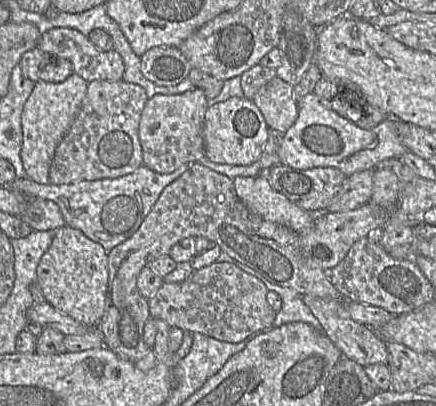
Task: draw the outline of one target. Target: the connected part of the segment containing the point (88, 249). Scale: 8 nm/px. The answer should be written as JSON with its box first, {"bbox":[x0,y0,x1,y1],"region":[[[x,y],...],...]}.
{"bbox":[36,225,109,327],"region":[[[66,225],[58,228],[38,263],[36,274],[38,286],[48,303],[85,326],[97,327],[104,314],[109,281],[108,252],[102,245],[90,240],[79,229]]]}

